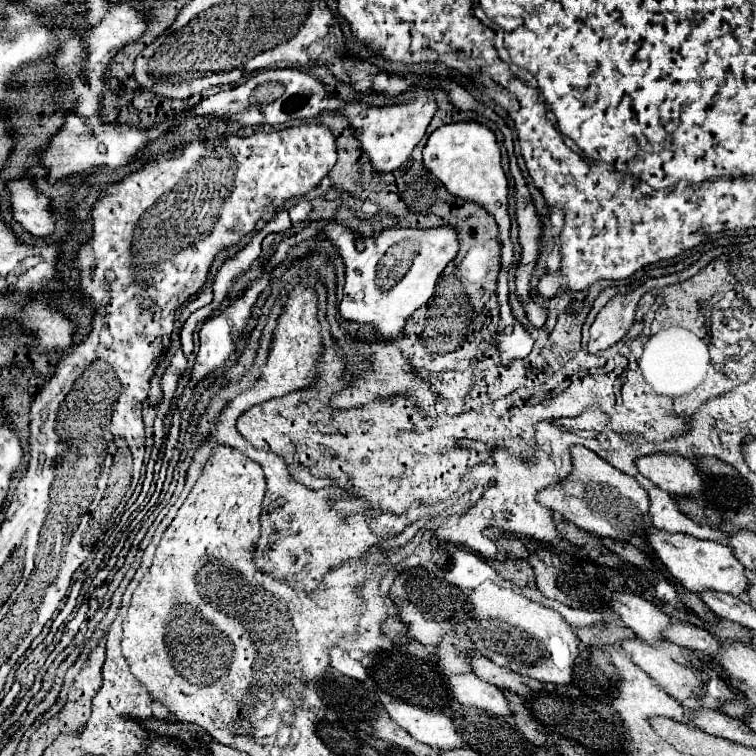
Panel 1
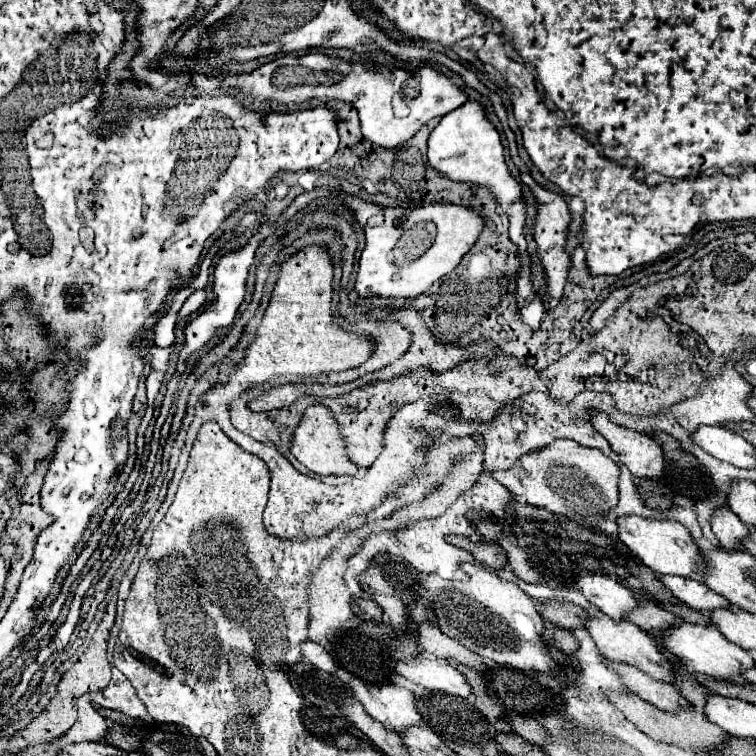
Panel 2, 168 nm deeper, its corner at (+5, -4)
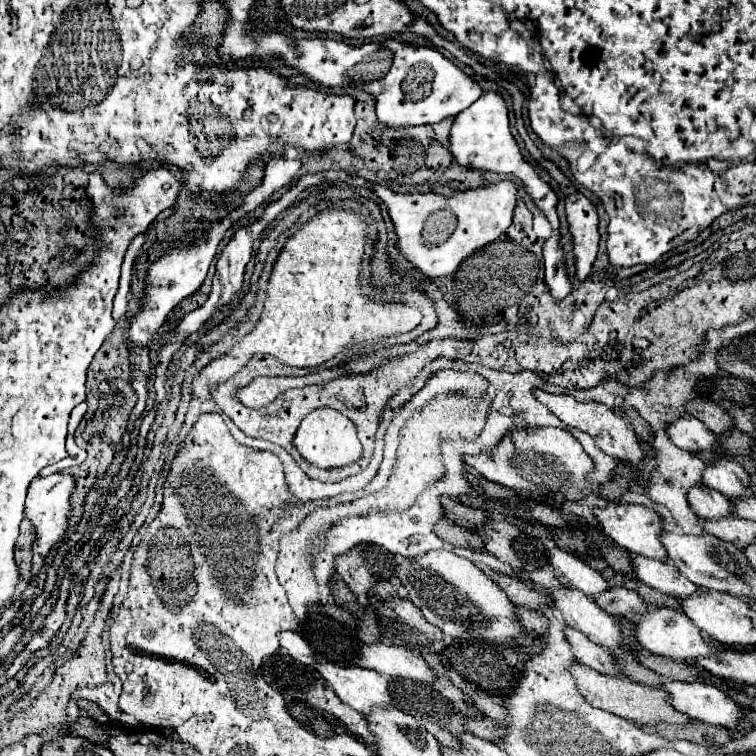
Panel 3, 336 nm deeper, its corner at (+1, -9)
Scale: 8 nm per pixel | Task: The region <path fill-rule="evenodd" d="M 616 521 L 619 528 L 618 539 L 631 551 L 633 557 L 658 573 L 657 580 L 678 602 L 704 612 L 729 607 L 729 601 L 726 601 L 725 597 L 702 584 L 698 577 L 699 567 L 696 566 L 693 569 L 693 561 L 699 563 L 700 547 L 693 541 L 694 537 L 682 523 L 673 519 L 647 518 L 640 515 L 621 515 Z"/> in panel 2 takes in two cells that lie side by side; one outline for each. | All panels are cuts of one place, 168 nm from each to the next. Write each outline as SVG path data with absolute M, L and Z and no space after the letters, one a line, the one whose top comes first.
M621 515L617 517L618 539L636 557L659 575L678 575L681 577L698 577L699 567L693 569L693 561L699 563L699 550L693 536L687 529L673 519L647 518L640 515Z
M657 575L657 580L671 592L678 602L697 611L710 612L712 609L729 607L725 597L706 588L699 577L689 578L678 575Z

